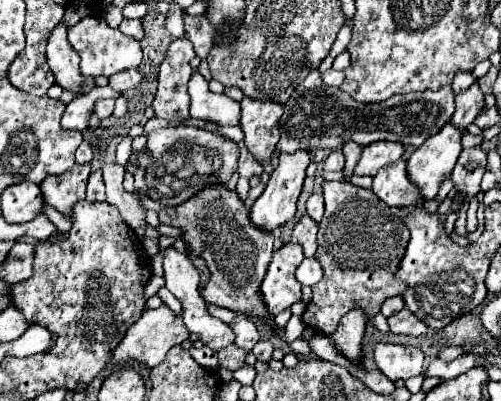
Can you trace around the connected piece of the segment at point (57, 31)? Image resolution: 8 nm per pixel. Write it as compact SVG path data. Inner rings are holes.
M59 22L47 40L47 62L57 78L57 84L65 90L81 94L81 72L79 72L79 54L67 40L67 24Z

